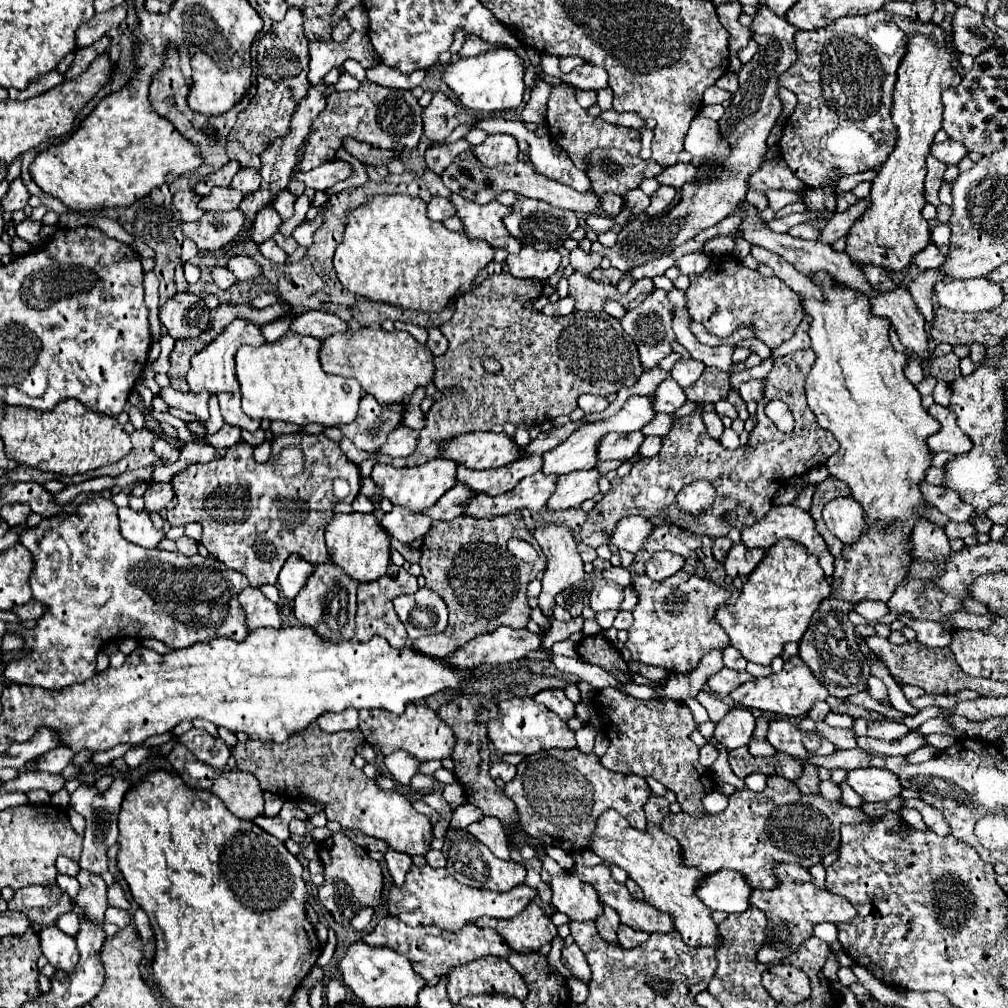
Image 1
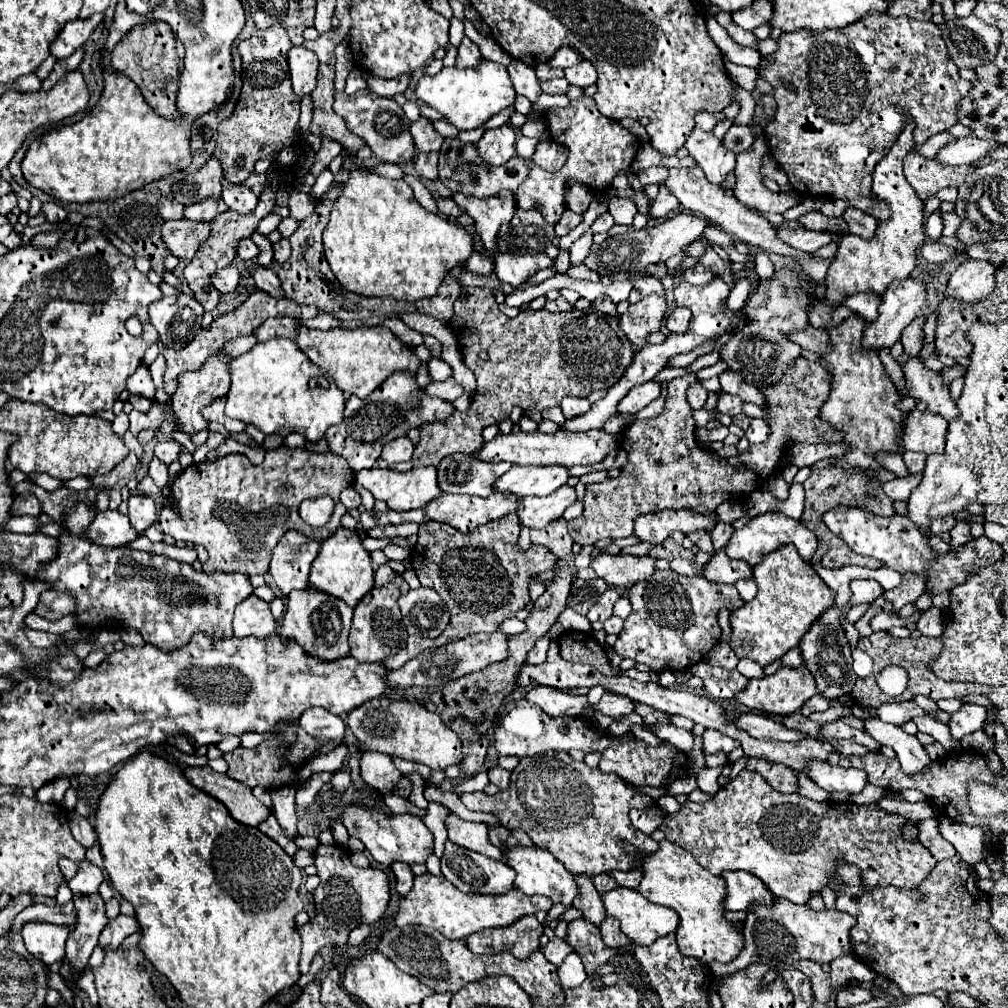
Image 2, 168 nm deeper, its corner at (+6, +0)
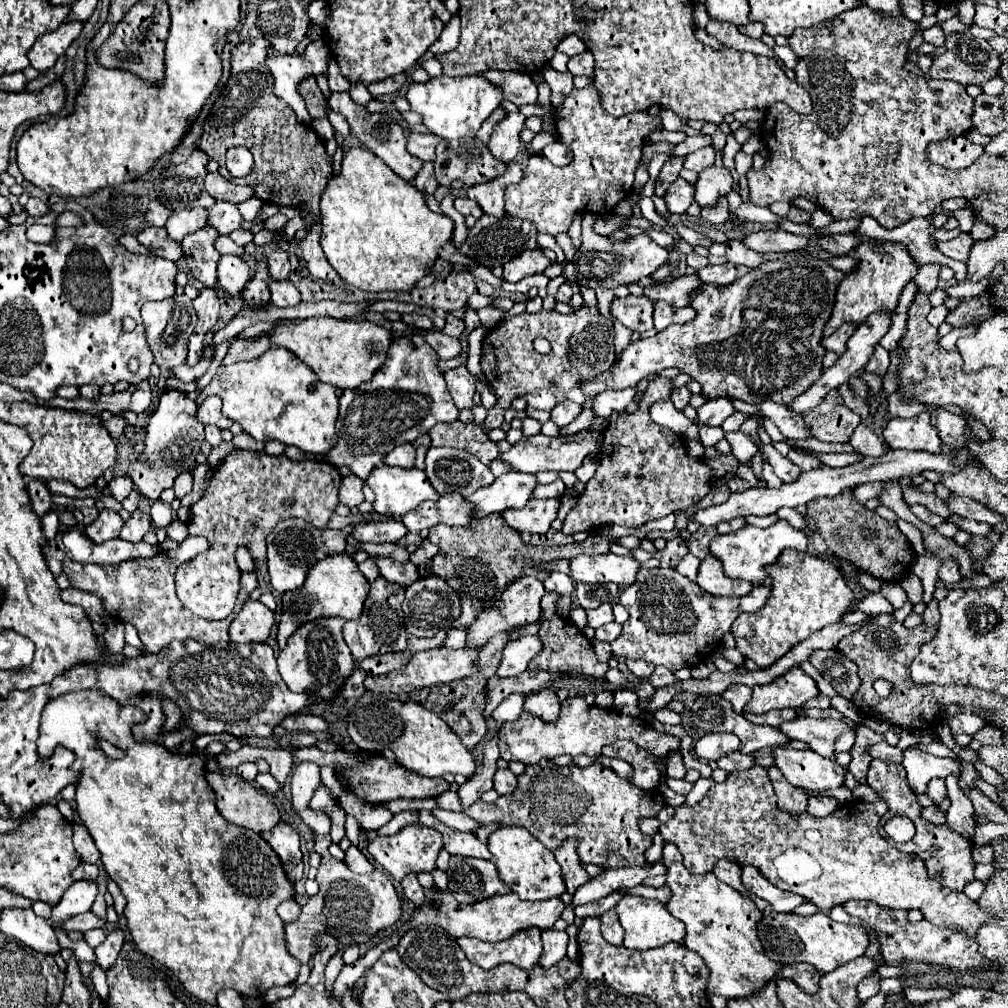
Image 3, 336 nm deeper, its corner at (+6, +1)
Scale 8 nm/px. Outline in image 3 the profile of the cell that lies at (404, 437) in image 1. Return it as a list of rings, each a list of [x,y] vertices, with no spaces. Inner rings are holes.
[[[401,444],[401,446],[393,448],[393,452],[389,452],[389,456],[385,456],[385,464],[401,466],[401,468],[413,468],[413,460],[415,460],[413,444]]]

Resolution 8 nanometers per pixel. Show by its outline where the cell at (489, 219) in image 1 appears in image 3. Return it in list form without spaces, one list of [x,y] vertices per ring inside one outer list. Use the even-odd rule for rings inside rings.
[[[513,162],[513,164],[509,164],[509,170],[503,176],[491,180],[487,184],[477,184],[477,186],[469,188],[467,198],[475,200],[485,214],[503,218],[505,216],[505,200],[503,200],[505,188],[519,180],[521,180],[521,168],[519,168],[519,164]]]

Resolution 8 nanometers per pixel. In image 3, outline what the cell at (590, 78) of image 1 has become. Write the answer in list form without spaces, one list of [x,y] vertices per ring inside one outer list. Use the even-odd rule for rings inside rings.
[[[583,52],[579,56],[573,56],[567,66],[569,66],[569,72],[573,76],[593,78],[593,54],[591,52]]]

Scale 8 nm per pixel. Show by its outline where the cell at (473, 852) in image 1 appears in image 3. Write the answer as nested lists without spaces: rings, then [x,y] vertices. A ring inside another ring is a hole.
[[[451,856],[447,868],[447,882],[453,896],[463,904],[511,892],[491,860]]]

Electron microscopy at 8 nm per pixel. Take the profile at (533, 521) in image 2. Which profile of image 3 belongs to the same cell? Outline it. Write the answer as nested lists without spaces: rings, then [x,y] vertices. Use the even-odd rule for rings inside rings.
[[[533,498],[529,500],[529,504],[521,510],[509,508],[503,512],[505,522],[519,530],[519,532],[531,532],[531,534],[545,534],[551,526],[551,522],[557,518],[557,510],[561,506],[559,498],[547,498],[547,500],[539,500]]]

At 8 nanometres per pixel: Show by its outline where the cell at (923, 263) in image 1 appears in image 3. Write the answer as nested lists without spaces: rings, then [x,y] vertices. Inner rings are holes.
[[[959,234],[957,238],[953,238],[953,240],[949,240],[949,242],[937,244],[937,248],[939,248],[945,256],[949,256],[949,258],[953,258],[953,260],[959,260],[959,262],[967,262],[971,246],[973,246],[973,238],[971,238],[969,234]]]

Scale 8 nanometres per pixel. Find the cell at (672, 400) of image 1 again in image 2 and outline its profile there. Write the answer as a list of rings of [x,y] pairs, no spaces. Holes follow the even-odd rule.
[[[655,381],[637,385],[637,387],[633,387],[633,389],[619,401],[617,411],[619,411],[619,413],[637,413],[637,411],[641,411],[643,407],[647,407],[653,399],[657,399],[659,393],[661,393],[661,385],[655,383]]]

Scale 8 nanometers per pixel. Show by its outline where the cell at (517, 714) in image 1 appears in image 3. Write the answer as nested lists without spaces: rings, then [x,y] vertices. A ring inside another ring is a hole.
[[[571,696],[563,702],[559,720],[555,724],[545,724],[543,720],[537,720],[537,716],[533,716],[531,712],[521,712],[519,720],[503,724],[499,730],[499,752],[503,760],[519,760],[523,764],[537,764],[541,758],[555,758],[561,754],[587,754],[597,758],[601,756],[601,748],[605,744],[611,744],[619,738],[633,740],[639,748],[661,758],[679,748],[679,740],[675,736],[653,730],[647,720],[629,718],[617,710],[603,710],[591,706],[583,696]]]

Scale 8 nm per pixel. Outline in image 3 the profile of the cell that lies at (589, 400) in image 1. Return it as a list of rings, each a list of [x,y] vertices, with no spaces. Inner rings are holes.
[[[565,400],[563,404],[557,404],[551,410],[551,420],[557,422],[561,428],[567,426],[569,422],[573,422],[577,416],[579,416],[579,404],[575,404],[571,400]]]

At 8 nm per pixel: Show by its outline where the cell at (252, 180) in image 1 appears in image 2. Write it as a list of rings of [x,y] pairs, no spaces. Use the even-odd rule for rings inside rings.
[[[231,187],[231,189],[223,189],[221,199],[227,203],[227,207],[239,215],[251,213],[257,207],[259,197],[249,189],[249,187]]]

